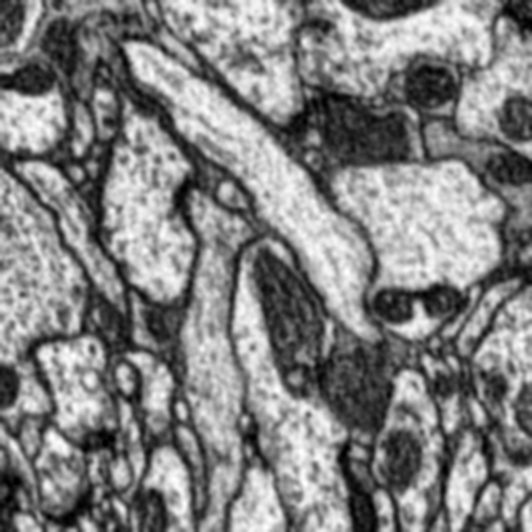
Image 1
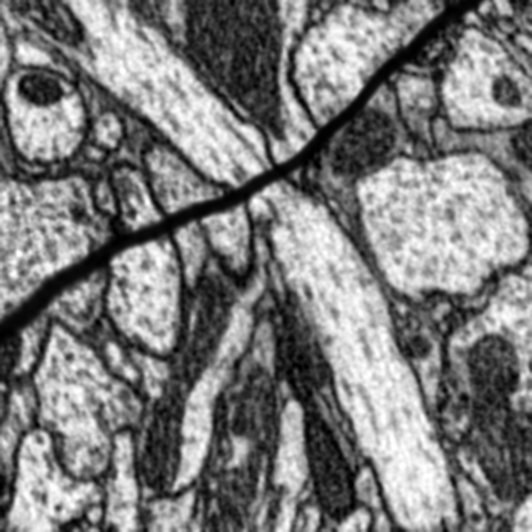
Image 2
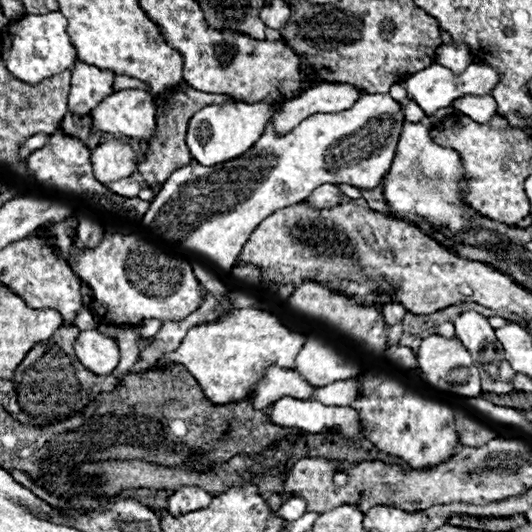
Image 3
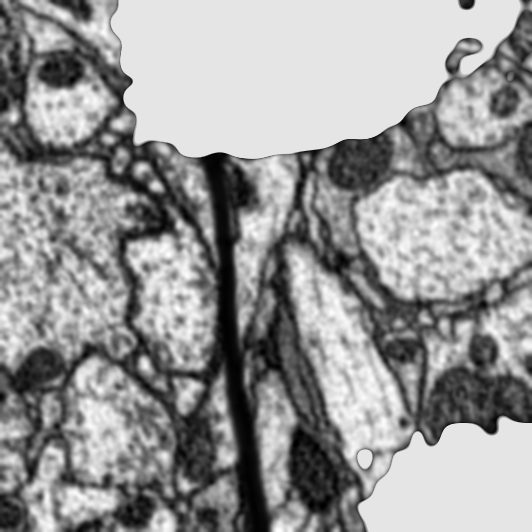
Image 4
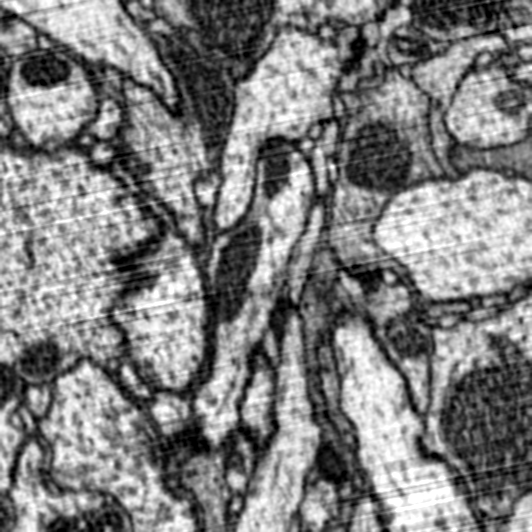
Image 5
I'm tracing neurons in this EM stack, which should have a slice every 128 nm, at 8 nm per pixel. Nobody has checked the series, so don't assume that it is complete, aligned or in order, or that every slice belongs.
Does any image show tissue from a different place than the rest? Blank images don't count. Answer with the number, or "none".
3

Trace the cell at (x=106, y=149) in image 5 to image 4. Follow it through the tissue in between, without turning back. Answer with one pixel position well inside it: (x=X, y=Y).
(x=123, y=157)

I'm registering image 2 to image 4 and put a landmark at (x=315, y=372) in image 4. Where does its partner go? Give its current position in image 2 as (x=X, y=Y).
(x=324, y=355)

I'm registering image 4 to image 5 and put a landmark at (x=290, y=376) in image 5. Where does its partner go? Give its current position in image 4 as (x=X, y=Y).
(x=267, y=378)

